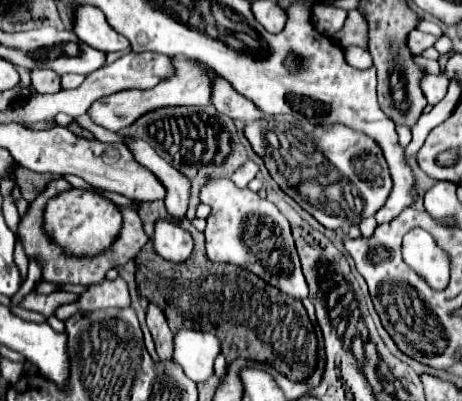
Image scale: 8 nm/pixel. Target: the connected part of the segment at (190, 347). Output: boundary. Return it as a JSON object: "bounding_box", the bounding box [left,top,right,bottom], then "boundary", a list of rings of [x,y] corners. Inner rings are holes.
{"bounding_box":[173,329,221,383],"boundary":[[[181,329],[175,335],[173,359],[195,383],[205,383],[209,377],[213,377],[217,355],[221,355],[221,343],[213,333]]]}

